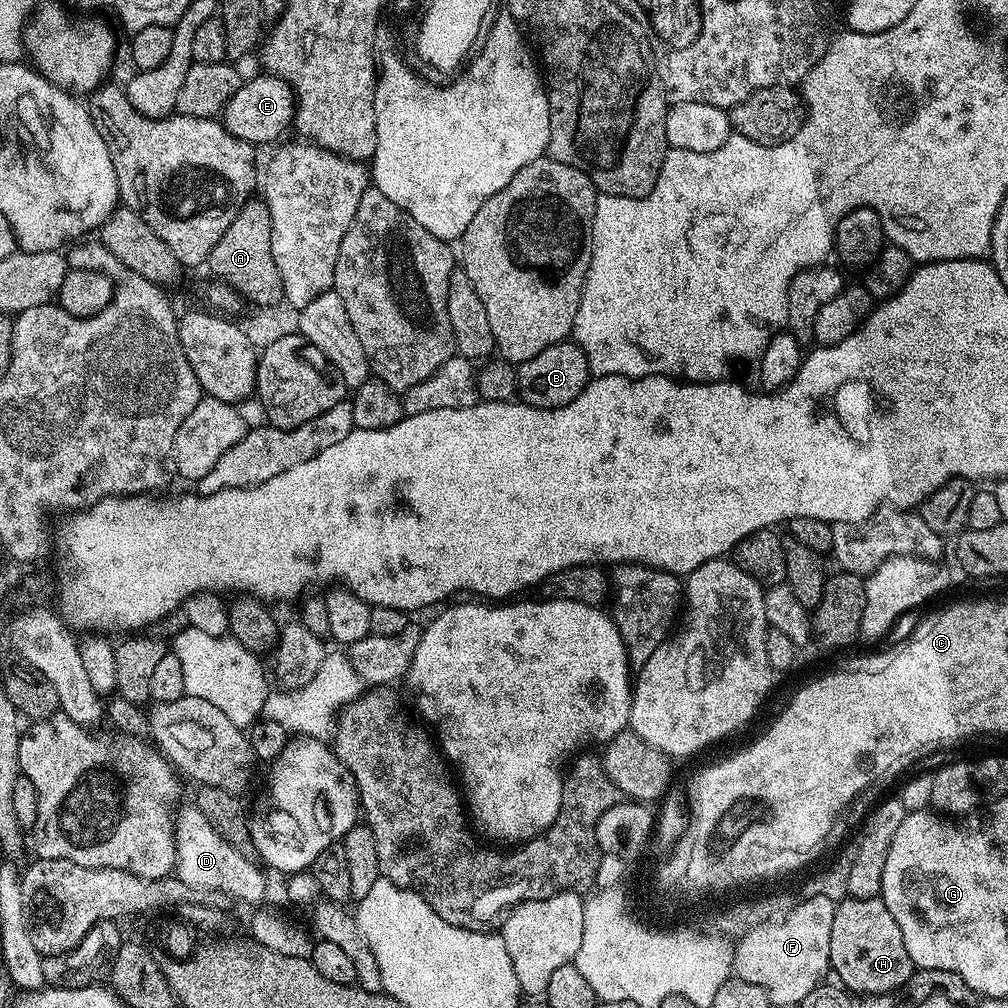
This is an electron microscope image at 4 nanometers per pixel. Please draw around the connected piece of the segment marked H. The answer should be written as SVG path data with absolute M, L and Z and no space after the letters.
M848 896L837 903L834 922L830 922L830 968L849 993L860 992L861 997L898 993L912 977L914 965L906 942L902 942L902 930L898 930L894 914L890 914L886 902L879 896Z

